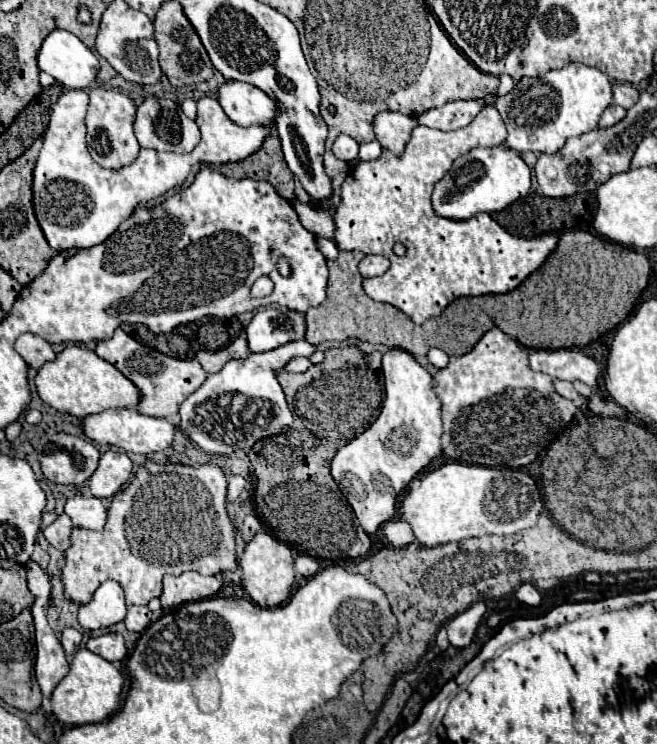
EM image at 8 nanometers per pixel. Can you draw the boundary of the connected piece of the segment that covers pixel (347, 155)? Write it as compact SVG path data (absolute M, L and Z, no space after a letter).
M340 134L334 142L334 156L338 160L350 162L356 158L356 154L358 154L358 142L354 138L348 138L346 134Z

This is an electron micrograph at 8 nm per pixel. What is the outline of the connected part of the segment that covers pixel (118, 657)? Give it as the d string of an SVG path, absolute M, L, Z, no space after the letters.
M102 634L98 638L90 638L86 642L86 648L98 656L102 656L104 660L108 662L124 662L126 656L128 656L128 650L126 650L126 644L124 644L124 638L122 634Z

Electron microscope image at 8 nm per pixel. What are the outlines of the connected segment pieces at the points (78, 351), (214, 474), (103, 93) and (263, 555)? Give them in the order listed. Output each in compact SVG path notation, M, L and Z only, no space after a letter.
M68 344L56 356L56 362L48 362L38 370L36 388L48 406L74 418L86 418L110 408L138 408L142 400L138 386L128 380L116 366L76 344Z
M146 462L142 468L138 468L138 472L134 474L134 480L120 492L112 498L112 504L110 504L110 510L108 510L108 518L106 518L106 524L102 530L84 530L84 528L74 528L72 532L72 546L66 550L66 566L62 570L62 584L64 584L64 596L68 602L74 602L74 604L86 604L90 602L90 598L94 596L96 588L106 582L106 580L116 580L124 594L126 594L126 604L128 606L146 606L152 598L160 596L162 594L162 578L166 574L172 574L172 576L180 576L188 570L196 570L204 576L214 576L214 574L220 574L220 572L234 572L236 570L236 542L234 542L234 536L236 536L236 528L226 512L226 488L228 488L228 480L226 480L226 472L218 466L218 464L202 464L202 466L182 466L182 464L154 464L154 462Z
M92 88L90 90L90 106L86 114L86 144L90 150L90 156L104 168L120 170L122 166L132 164L138 158L138 140L134 136L134 120L136 120L136 104L130 96L114 90L104 88Z
M258 532L252 538L252 542L246 544L240 566L242 566L242 574L244 574L242 584L244 584L246 592L262 608L280 606L290 598L292 586L294 586L294 556L292 556L292 550L286 544L278 542L274 536L266 534L266 532Z

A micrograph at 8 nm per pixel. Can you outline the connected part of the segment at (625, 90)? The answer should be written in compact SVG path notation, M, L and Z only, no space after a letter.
M616 82L612 86L612 92L614 92L614 104L618 104L618 106L622 106L626 110L632 108L638 102L638 96L640 96L638 90L628 82Z

